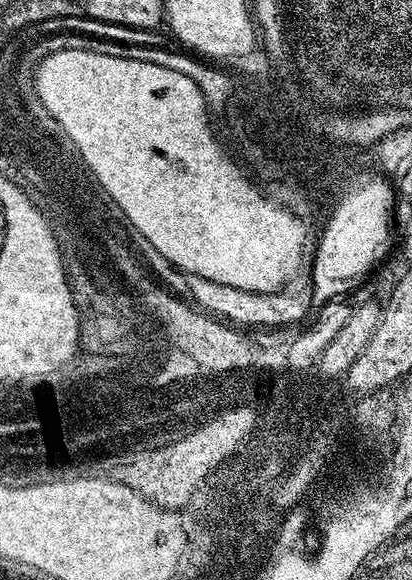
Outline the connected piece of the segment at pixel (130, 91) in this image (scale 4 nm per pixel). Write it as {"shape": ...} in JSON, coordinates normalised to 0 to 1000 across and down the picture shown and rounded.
{"shape":[[[172,83],[170,86],[126,86],[83,122],[87,159],[109,179],[112,190],[148,214],[150,224],[177,241],[180,252],[194,262],[206,288],[235,316],[262,331],[267,341],[294,357],[299,374],[308,384],[320,384],[345,405],[359,412],[359,421],[379,434],[391,434],[427,462],[439,462],[449,472],[485,476],[493,481],[517,483],[544,490],[546,498],[575,495],[578,500],[617,503],[675,503],[701,488],[699,481],[728,462],[738,448],[738,419],[748,414],[748,393],[735,378],[701,366],[653,357],[633,357],[619,372],[592,371],[583,379],[583,350],[587,341],[575,329],[561,328],[558,317],[570,316],[570,303],[556,281],[556,257],[544,257],[515,236],[515,214],[495,195],[500,184],[498,159],[473,145],[451,128],[413,121],[403,114],[376,112],[354,100],[318,103],[308,93],[269,97],[211,83]]]}

